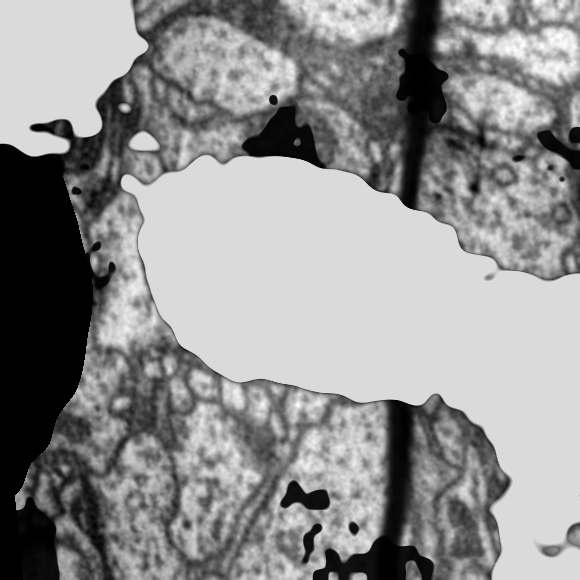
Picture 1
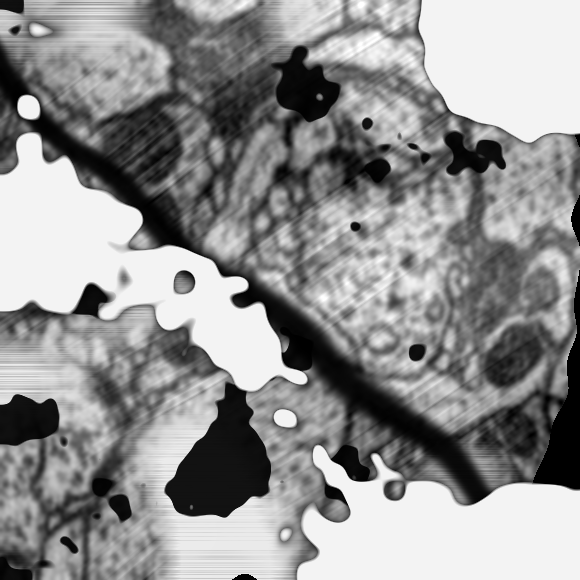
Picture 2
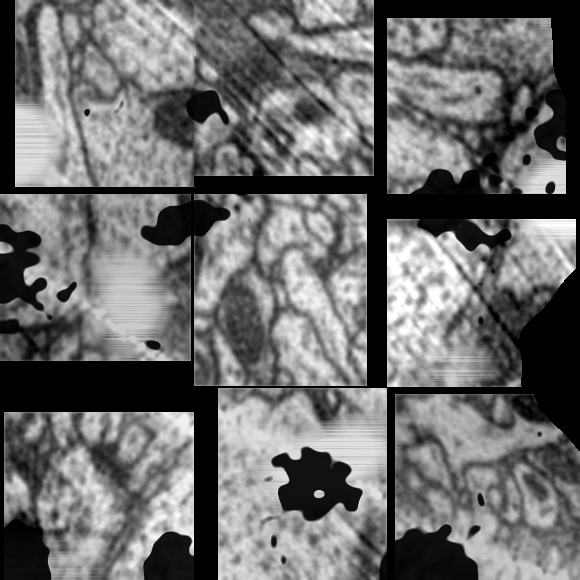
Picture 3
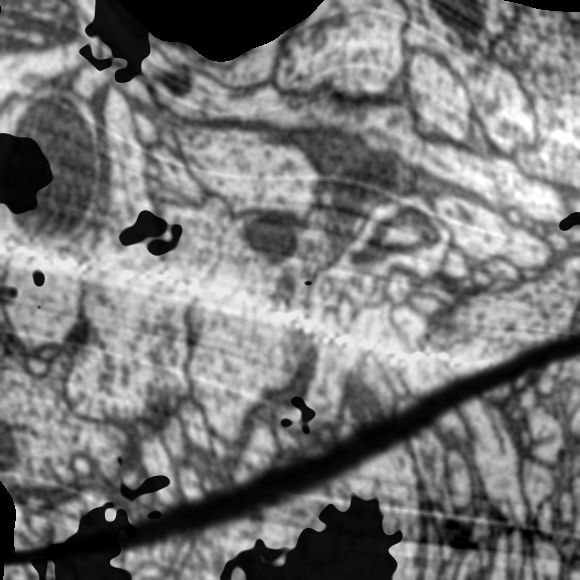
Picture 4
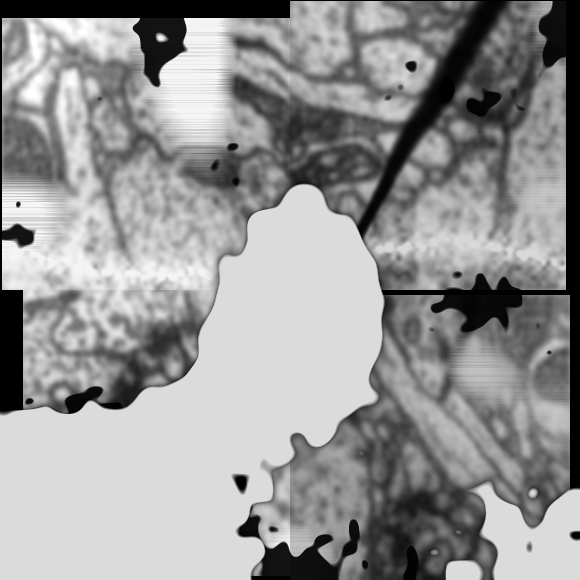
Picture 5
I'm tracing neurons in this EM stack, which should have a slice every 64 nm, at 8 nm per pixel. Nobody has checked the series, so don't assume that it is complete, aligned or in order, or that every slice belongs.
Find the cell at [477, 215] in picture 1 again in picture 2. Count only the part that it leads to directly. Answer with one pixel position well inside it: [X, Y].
[379, 262]

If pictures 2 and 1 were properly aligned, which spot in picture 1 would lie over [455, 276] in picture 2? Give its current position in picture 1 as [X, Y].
[570, 256]

